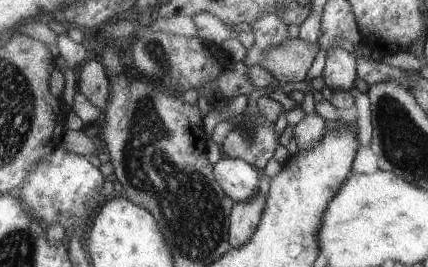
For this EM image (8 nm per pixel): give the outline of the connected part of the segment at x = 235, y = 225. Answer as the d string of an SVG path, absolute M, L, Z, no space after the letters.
M260 189L249 203L235 203L231 208L229 242L232 249L245 245L252 238L261 219L265 194L265 189Z

